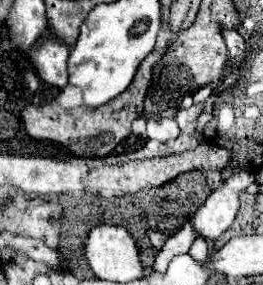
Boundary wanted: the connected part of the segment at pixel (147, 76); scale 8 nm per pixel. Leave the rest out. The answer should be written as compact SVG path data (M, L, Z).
M175 37L163 49L155 49L153 53L149 53L149 57L139 65L133 83L119 97L115 97L115 101L109 101L107 105L103 105L99 109L83 109L83 107L77 107L77 109L23 109L21 117L23 117L27 133L33 139L55 141L55 143L67 147L77 157L109 155L115 149L115 145L121 143L129 135L131 121L141 115L143 99L147 95L147 89L149 89L151 77L153 77L153 67L157 61L161 61L163 53L169 49L169 45L173 41L175 41Z

